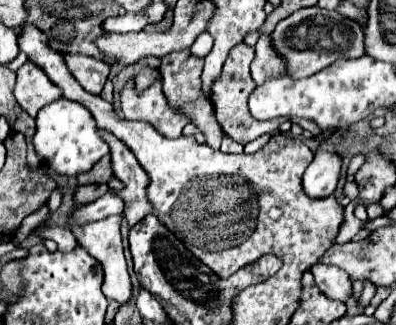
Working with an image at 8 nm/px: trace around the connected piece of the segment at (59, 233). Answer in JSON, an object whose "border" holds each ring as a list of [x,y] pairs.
{"border":[[[41,225],[37,229],[37,235],[41,239],[55,241],[57,247],[59,247],[59,251],[63,251],[63,253],[71,251],[77,245],[77,241],[75,241],[75,237],[73,237],[73,233],[71,233],[69,227],[49,227],[49,225]]]}

